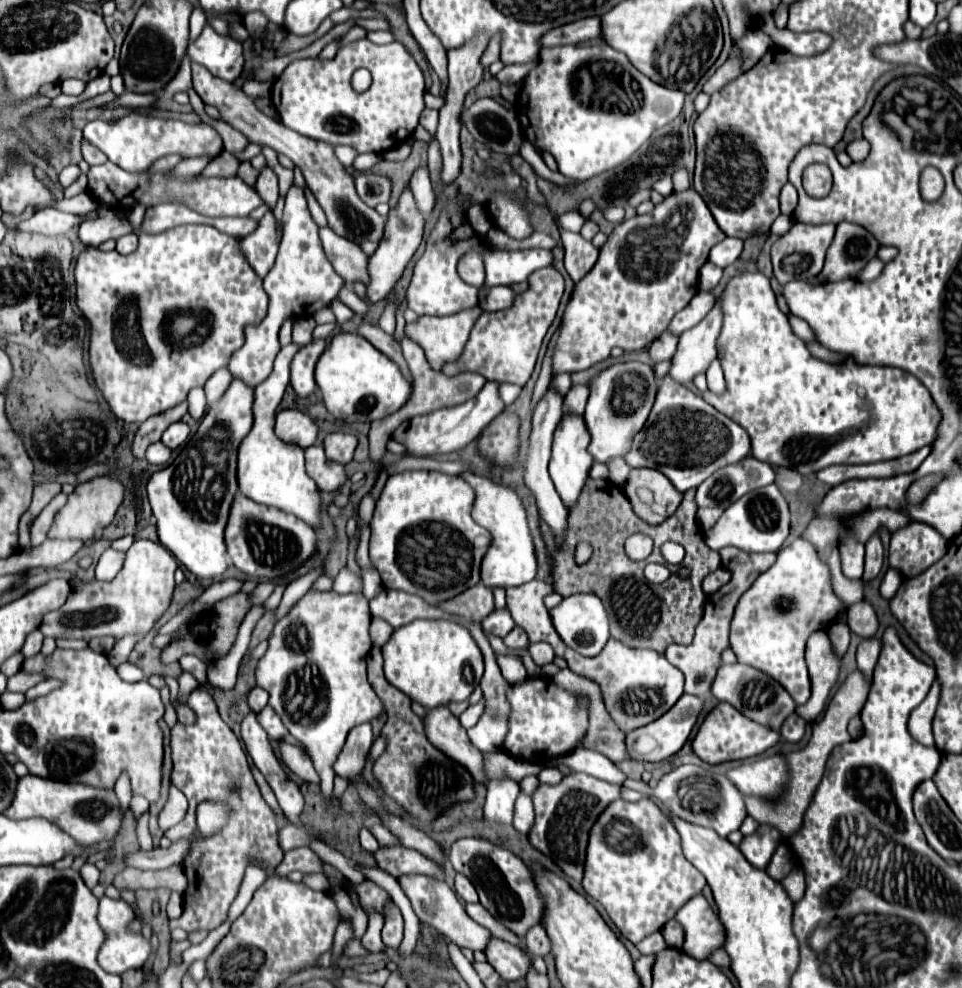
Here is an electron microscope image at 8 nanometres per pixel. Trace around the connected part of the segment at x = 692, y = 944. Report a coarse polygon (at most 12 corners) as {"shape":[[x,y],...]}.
{"shape":[[703,894],[681,906],[682,950],[706,960],[725,929]]}

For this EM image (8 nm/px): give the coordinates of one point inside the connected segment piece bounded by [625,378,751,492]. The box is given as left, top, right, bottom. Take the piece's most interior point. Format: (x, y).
(688, 440)

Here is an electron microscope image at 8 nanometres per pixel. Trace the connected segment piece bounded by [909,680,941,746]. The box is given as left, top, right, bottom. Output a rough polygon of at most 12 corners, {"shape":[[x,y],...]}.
{"shape":[[941,684],[911,712],[909,732],[917,742],[935,746],[933,722]]}

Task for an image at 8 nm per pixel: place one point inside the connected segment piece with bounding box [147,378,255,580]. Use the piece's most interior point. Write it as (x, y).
(191, 498)

